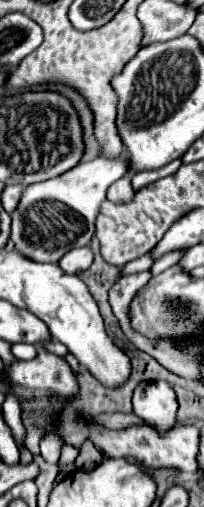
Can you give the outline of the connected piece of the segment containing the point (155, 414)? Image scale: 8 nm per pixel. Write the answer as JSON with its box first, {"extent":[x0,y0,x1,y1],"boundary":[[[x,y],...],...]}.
{"extent":[132,382,176,432],"boundary":[[[166,382],[138,384],[132,396],[134,414],[152,424],[158,432],[166,432],[176,424],[176,394]]]}

